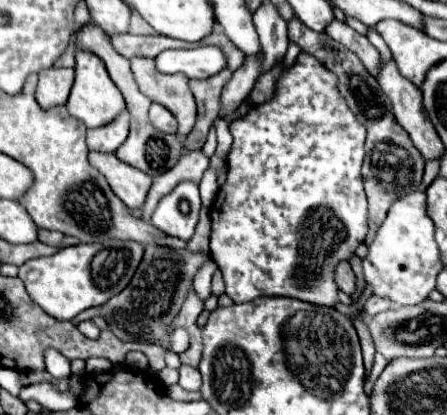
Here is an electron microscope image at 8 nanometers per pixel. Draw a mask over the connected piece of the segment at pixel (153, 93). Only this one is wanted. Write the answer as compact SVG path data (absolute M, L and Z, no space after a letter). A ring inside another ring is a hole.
M134 57L132 73L138 81L140 91L152 101L164 105L178 121L178 135L186 137L196 121L196 103L188 85L188 77L164 75L154 69L152 59Z

